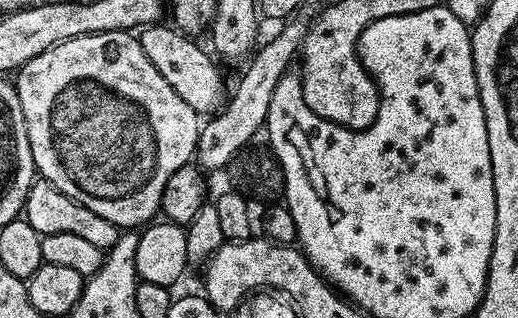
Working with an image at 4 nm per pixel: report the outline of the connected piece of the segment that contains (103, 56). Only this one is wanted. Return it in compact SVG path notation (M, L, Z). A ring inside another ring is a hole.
M93 32L90 36L77 36L68 42L60 42L60 46L44 50L44 54L36 54L32 62L18 69L16 87L20 98L20 110L24 110L24 122L28 126L28 142L32 146L34 166L41 179L52 182L56 190L88 206L88 210L100 214L100 218L108 218L108 222L112 222L119 230L137 229L151 223L159 215L168 178L172 178L172 174L176 174L180 166L191 163L195 155L200 116L192 110L192 106L188 106L188 102L184 102L184 98L180 98L180 94L176 94L176 90L172 90L172 86L168 86L168 82L164 82L164 78L160 78L160 70L156 70L156 66L148 62L148 54L144 54L137 35L130 32Z

